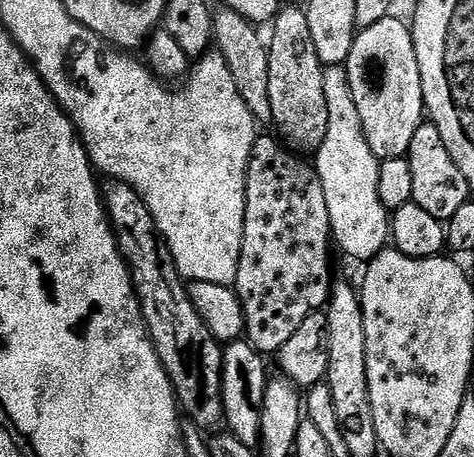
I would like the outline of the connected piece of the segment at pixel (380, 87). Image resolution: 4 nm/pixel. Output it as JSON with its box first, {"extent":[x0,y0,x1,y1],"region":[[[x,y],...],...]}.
{"extent":[345,16,425,160],"region":[[[392,16],[377,20],[373,28],[359,30],[345,65],[369,148],[380,160],[406,158],[413,136],[417,136],[417,128],[425,122],[421,72],[410,25]]]}

